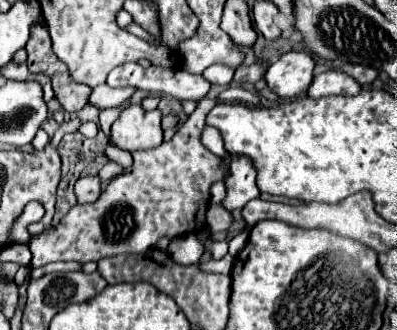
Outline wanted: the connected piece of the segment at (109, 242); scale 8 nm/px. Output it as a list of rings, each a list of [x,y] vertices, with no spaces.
[[[231,87],[222,91],[217,100],[213,98],[203,98],[197,102],[195,112],[179,126],[175,136],[167,142],[163,142],[159,148],[153,150],[143,150],[143,152],[133,152],[133,166],[131,172],[123,172],[117,178],[113,178],[105,190],[101,192],[99,200],[93,204],[75,204],[63,220],[55,228],[47,228],[41,234],[35,234],[29,238],[29,248],[33,254],[33,268],[39,268],[49,262],[57,260],[75,260],[75,262],[99,262],[101,258],[107,256],[117,256],[117,254],[143,254],[151,248],[157,246],[161,238],[177,238],[185,234],[197,234],[207,228],[207,208],[209,208],[209,190],[215,182],[225,182],[227,180],[227,170],[223,168],[223,158],[215,156],[211,150],[207,150],[201,142],[201,132],[205,128],[205,112],[209,112],[218,102],[240,101],[259,106],[259,96],[252,91],[242,87]]]

